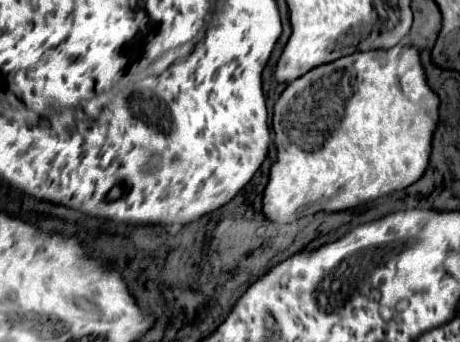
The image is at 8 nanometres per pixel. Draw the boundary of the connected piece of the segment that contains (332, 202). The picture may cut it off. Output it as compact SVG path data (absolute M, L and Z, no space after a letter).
M399 46L395 50L397 54L385 54L385 50L373 50L373 52L355 52L347 58L339 58L331 64L323 64L319 68L313 68L307 72L307 76L301 76L299 80L293 80L279 100L275 102L275 114L273 114L273 130L275 130L275 148L277 148L277 160L269 170L269 182L263 192L263 214L271 222L293 222L299 220L301 216L311 216L317 212L341 212L341 210L351 210L357 206L367 204L369 200L375 200L379 196L387 196L391 192L403 190L417 182L429 160L429 150L431 150L431 138L433 130L437 126L437 108L439 108L439 98L431 88L427 86L427 80L423 76L423 66L419 60L419 52L413 46Z

